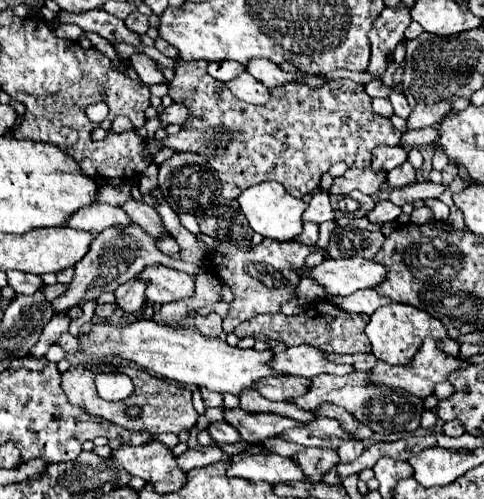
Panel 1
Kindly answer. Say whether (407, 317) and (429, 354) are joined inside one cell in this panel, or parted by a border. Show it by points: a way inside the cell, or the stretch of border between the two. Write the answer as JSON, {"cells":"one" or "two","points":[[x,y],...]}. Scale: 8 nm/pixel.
{"cells":"two","points":[[389,364],[393,366],[408,366],[411,364],[416,353],[421,349],[422,343],[427,338],[435,339],[445,354],[455,358]]}

